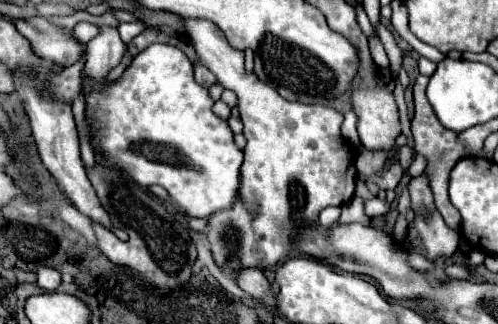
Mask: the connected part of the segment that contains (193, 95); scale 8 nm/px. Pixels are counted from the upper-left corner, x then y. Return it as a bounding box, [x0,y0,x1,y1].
[86,43,244,217]

